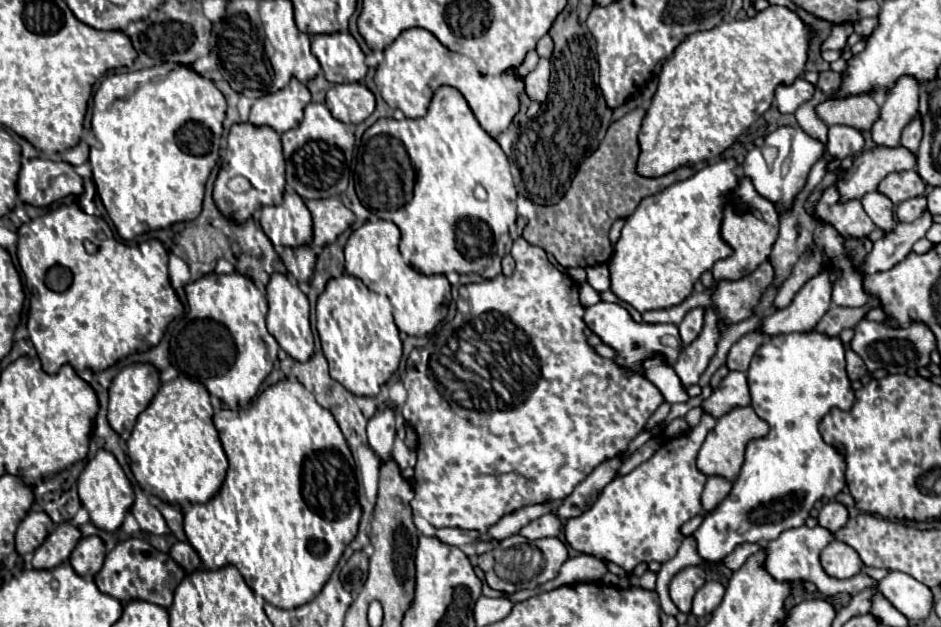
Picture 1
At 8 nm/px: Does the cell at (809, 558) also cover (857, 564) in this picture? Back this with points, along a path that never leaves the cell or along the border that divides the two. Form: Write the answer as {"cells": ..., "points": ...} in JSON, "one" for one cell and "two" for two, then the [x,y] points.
{"cells":"two","points":[[834,540],[820,554],[820,566],[823,566],[825,573],[830,578],[849,580],[851,577],[855,577],[855,575],[864,571]]}

